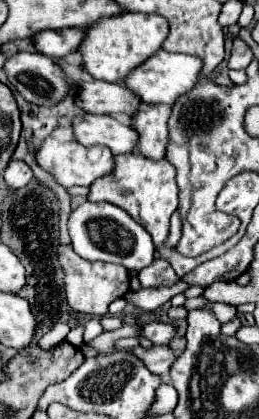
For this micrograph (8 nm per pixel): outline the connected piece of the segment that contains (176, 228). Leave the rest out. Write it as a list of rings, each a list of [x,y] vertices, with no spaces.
[[[177,209],[171,216],[170,219],[170,229],[168,238],[165,241],[166,246],[175,246],[182,233],[182,224],[179,216],[179,210]]]

